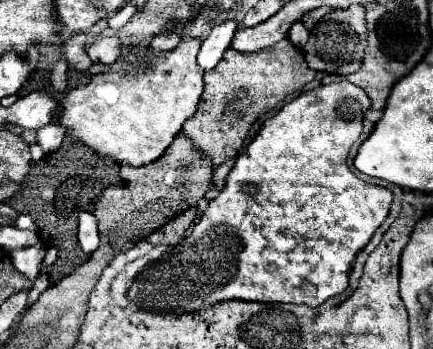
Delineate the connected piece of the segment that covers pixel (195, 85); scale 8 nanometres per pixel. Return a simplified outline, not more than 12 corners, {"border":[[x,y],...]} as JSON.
{"border":[[137,47],[59,103],[115,163],[157,161],[203,93],[197,49]]}

